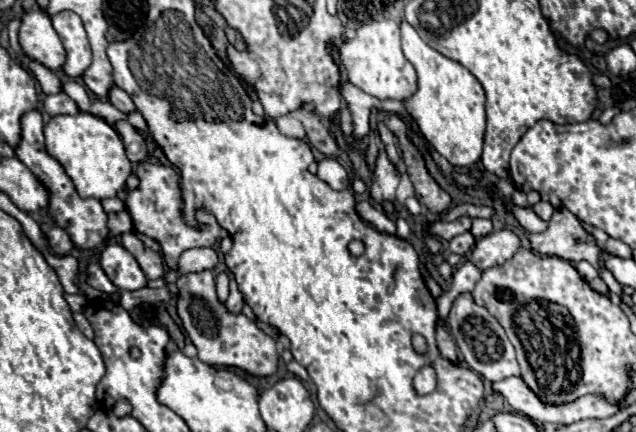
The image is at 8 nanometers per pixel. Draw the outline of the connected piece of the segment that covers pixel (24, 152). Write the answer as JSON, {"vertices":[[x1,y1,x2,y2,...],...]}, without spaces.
{"vertices":[[38,110,26,112,20,118,20,124,22,124,22,132,20,132,20,142,16,146,16,158,22,164,26,164,28,170,32,170,42,180,42,184,48,188,48,192,50,192,50,206,48,206,50,216,54,218,54,222,58,226,62,226,72,236,72,242,78,248,86,248,86,250,100,248,108,238,108,216,102,210,100,200,80,198,78,192,74,190,72,180,64,174,62,166,52,156,48,156,48,152,44,150,44,134,42,134,44,126,42,126,42,116]]}

